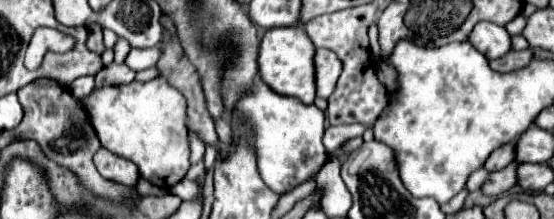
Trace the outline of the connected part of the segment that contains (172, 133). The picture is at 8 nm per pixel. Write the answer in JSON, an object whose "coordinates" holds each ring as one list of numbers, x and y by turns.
{"coordinates":[[164,77,148,83,106,85,80,99,98,141,110,153,132,161,140,177,162,189,172,189,190,169,190,141,186,129,186,99]]}

